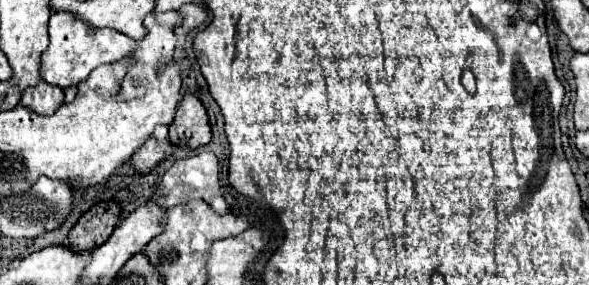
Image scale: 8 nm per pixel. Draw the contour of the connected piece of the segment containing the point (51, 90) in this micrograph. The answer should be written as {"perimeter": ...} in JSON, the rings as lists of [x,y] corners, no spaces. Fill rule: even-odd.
{"perimeter":[[[40,81],[38,85],[30,87],[26,93],[24,93],[24,101],[26,101],[26,107],[34,109],[36,113],[40,115],[52,115],[52,111],[56,111],[60,105],[62,105],[62,99],[64,99],[64,93],[60,87],[56,85],[50,85],[46,81]]]}

